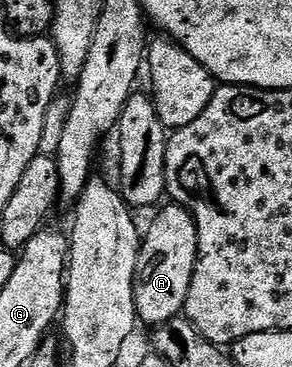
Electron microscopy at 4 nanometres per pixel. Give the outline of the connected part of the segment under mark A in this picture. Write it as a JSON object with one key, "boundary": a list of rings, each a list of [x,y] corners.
{"boundary":[[[174,202],[168,205],[154,213],[151,225],[141,236],[135,271],[135,314],[140,325],[158,326],[182,313],[197,266],[199,235],[195,220],[181,205]]]}

